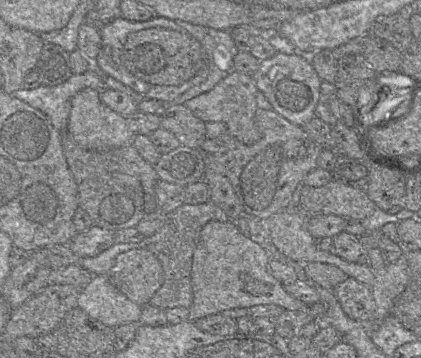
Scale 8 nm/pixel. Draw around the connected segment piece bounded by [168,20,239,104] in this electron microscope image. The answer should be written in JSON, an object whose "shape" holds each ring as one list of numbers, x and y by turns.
{"shape":[[182,20,174,21,200,42,208,60,207,78,168,103,184,104,186,101,211,90,218,82,236,71,234,57,239,50,229,30,195,25]]}

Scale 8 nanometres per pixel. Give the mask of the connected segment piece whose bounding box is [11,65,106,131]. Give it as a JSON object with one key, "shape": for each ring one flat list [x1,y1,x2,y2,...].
{"shape":[[94,65,82,74,73,74,59,85,19,89,11,94,41,111,55,129,62,131,67,129,71,99,85,88,93,88,97,91,106,89,101,73,94,68]]}

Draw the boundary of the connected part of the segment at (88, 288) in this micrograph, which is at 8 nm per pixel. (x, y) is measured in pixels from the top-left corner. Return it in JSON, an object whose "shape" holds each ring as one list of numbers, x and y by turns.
{"shape":[[94,275,89,283,80,290,77,306,91,318,112,328,128,323,138,324,142,313,142,307,120,292,108,275]]}

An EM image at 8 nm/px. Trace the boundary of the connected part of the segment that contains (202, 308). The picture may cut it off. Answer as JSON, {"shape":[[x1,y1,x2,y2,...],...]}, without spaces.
{"shape":[[209,221,202,228,193,254,193,302,189,308,188,320,194,322,209,315,221,314,228,309,265,304,278,305,284,310,305,309,308,305,289,294,284,285,271,275,270,259,265,245,245,236,234,221]]}

